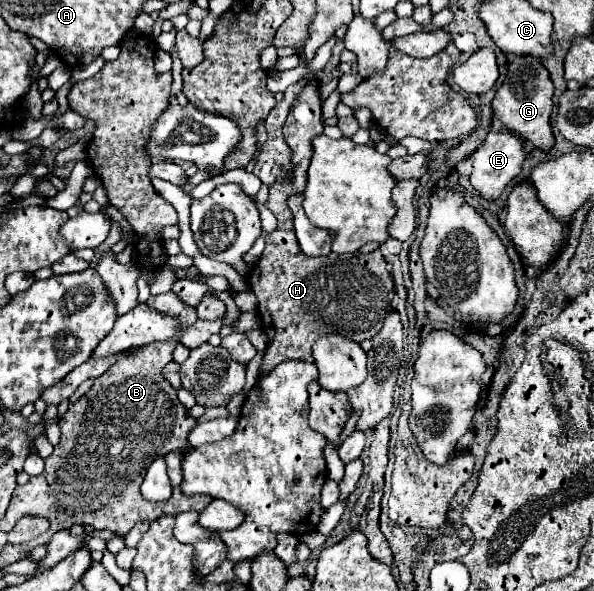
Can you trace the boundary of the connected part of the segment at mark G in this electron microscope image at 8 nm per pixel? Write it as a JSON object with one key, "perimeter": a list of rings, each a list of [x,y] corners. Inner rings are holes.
{"perimeter":[[[520,56],[510,62],[504,84],[498,88],[492,100],[492,108],[496,118],[500,118],[510,132],[532,142],[540,150],[550,150],[554,144],[552,128],[550,128],[550,116],[554,108],[552,94],[554,94],[552,80],[548,70],[542,66],[542,62],[532,56]]]}

